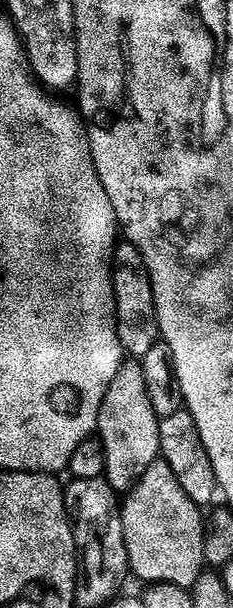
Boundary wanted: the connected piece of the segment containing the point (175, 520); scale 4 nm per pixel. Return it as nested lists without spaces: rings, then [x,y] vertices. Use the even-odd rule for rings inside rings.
[[[160,456],[147,464],[147,472],[127,492],[120,508],[128,573],[133,573],[141,584],[166,582],[186,588],[194,586],[207,566],[203,556],[203,510],[183,492],[179,480],[175,480],[171,468],[167,468]]]

